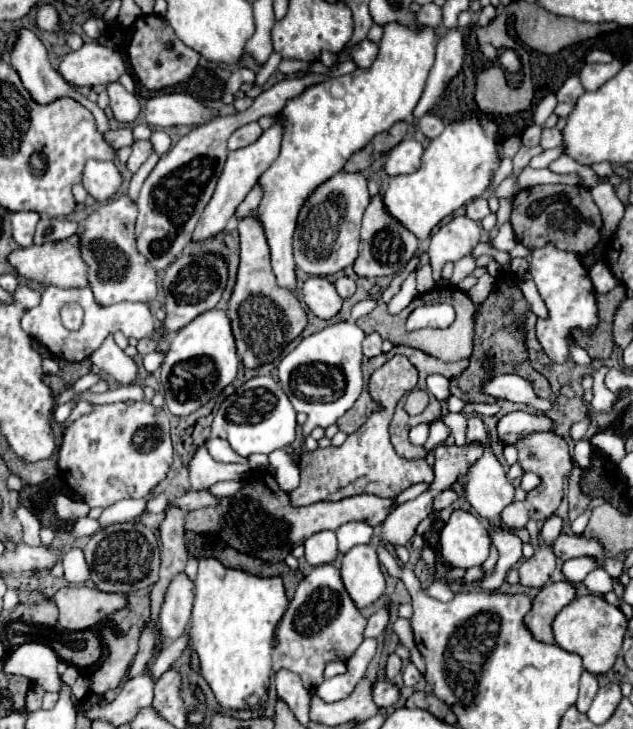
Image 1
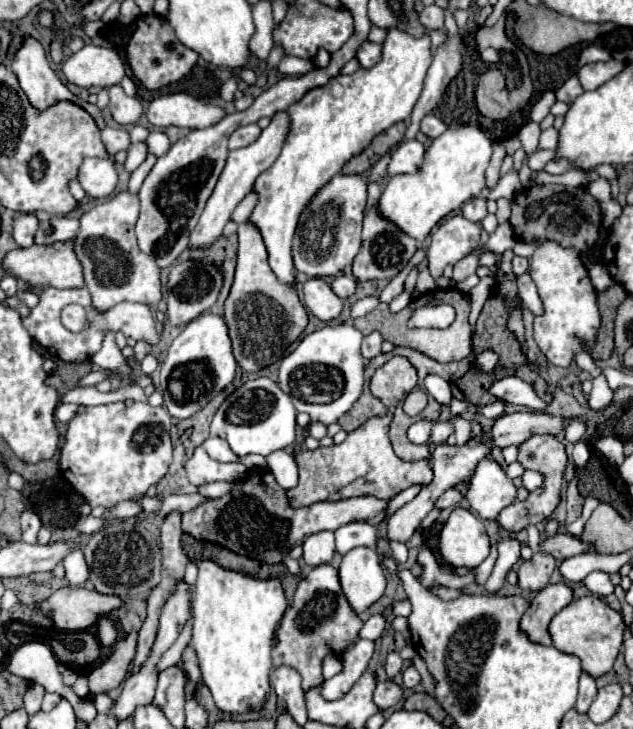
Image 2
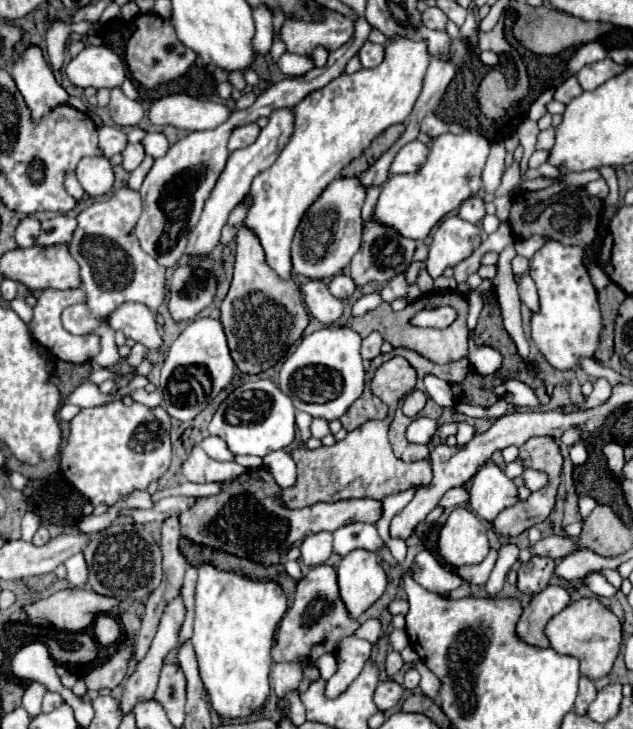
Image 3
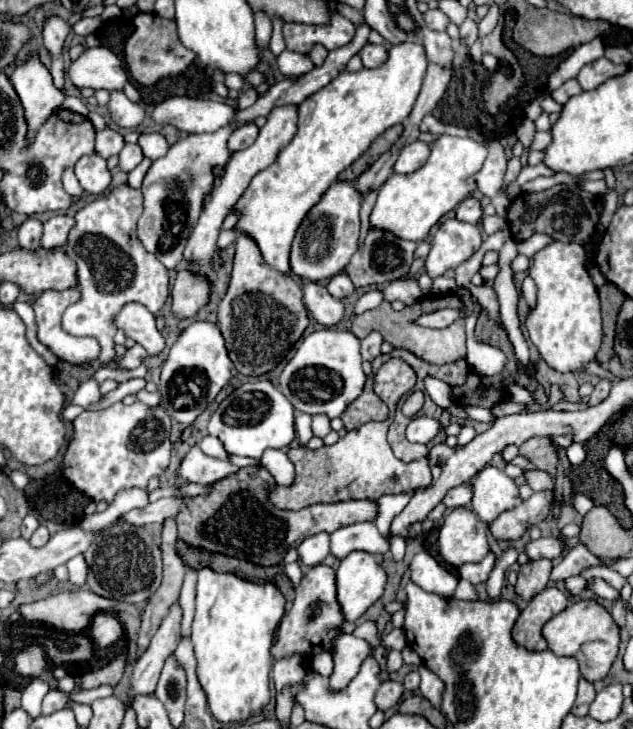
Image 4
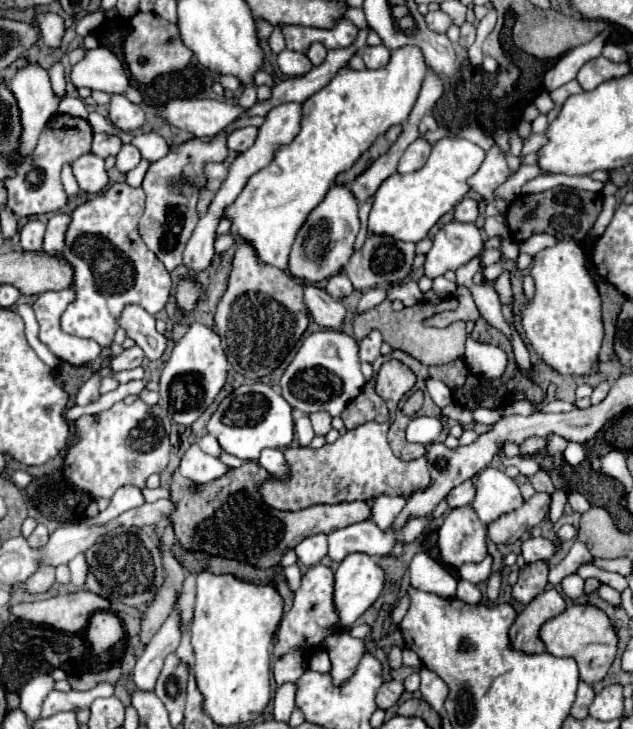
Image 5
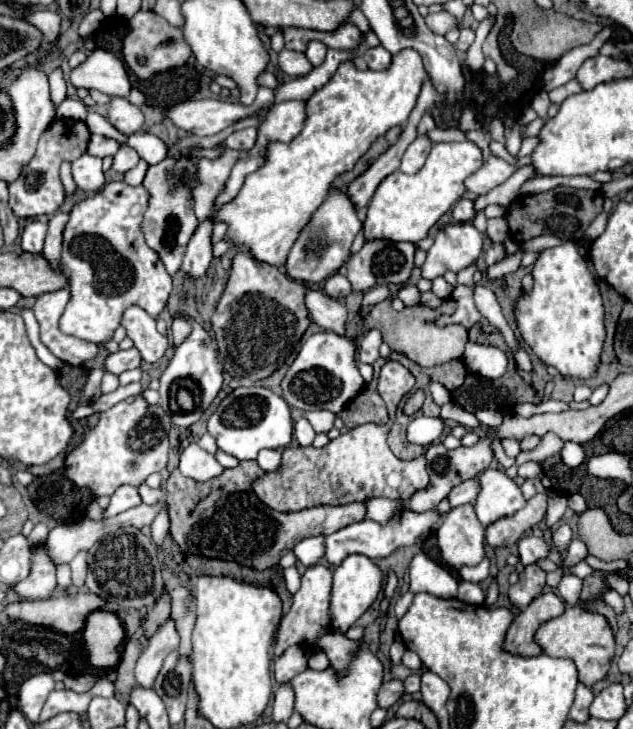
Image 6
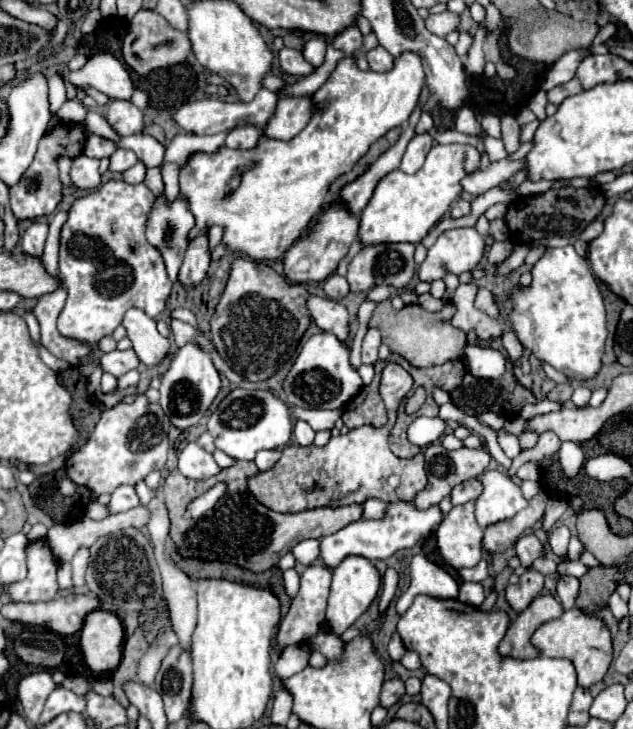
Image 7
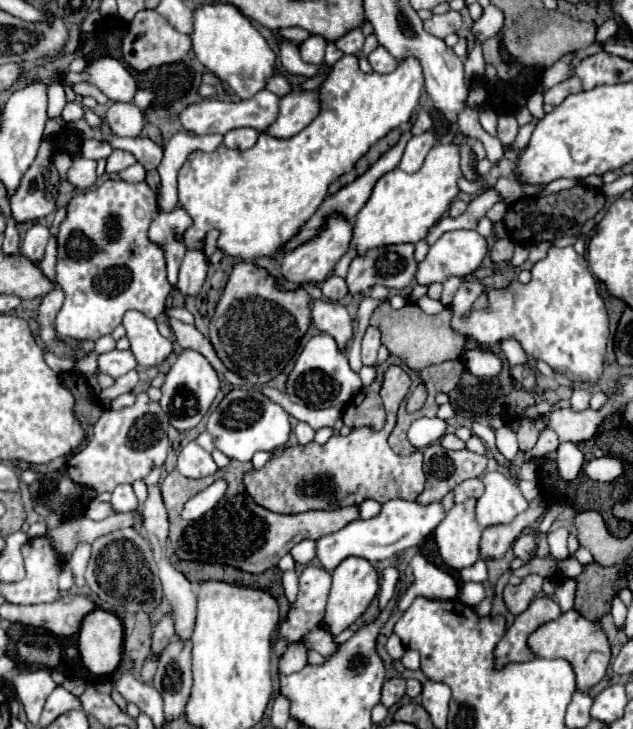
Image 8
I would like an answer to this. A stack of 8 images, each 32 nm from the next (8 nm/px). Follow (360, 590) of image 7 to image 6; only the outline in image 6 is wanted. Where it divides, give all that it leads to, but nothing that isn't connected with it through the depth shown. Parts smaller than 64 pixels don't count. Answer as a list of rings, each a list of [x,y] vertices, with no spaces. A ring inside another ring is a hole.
[[[352,554],[342,560],[342,564],[334,570],[332,594],[330,594],[330,618],[332,618],[330,624],[336,632],[344,634],[370,608],[370,604],[378,598],[382,590],[382,580],[384,580],[384,574],[370,558]]]

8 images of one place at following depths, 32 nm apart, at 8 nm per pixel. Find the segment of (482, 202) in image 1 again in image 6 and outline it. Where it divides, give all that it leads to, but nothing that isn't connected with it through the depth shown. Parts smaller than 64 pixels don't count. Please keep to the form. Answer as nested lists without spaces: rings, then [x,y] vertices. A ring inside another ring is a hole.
[[[458,200],[452,208],[452,218],[456,222],[460,220],[470,220],[474,218],[474,202],[472,200]]]

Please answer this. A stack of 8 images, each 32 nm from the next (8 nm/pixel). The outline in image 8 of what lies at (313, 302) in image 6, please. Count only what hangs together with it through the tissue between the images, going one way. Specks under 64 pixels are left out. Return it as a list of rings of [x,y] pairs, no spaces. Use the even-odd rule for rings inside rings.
[[[330,300],[312,302],[312,322],[320,332],[332,336],[340,346],[340,350],[348,348],[354,326],[352,326],[350,314],[342,304],[330,302]]]

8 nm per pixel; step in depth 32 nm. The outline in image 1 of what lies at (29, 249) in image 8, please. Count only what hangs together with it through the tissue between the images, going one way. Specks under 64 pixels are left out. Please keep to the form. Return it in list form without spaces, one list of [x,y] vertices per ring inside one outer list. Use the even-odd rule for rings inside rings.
[[[16,212],[16,214],[10,214],[14,240],[20,246],[32,246],[32,236],[34,236],[38,220],[40,220],[40,216],[36,212]]]

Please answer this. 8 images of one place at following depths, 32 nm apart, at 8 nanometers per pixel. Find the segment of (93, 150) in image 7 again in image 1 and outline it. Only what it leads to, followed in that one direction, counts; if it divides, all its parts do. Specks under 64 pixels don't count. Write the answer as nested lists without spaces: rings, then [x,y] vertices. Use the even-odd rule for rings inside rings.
[[[130,128],[110,130],[110,132],[106,132],[106,142],[108,142],[114,150],[120,150],[120,148],[132,144],[132,132],[130,132]]]

